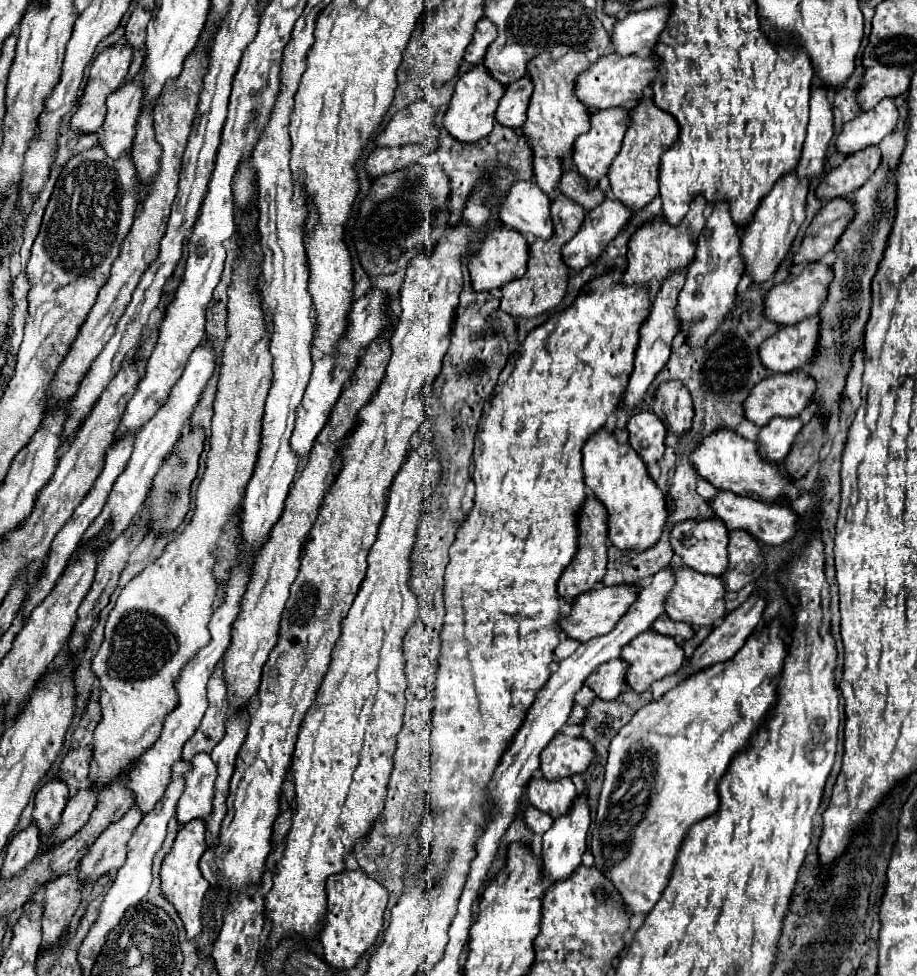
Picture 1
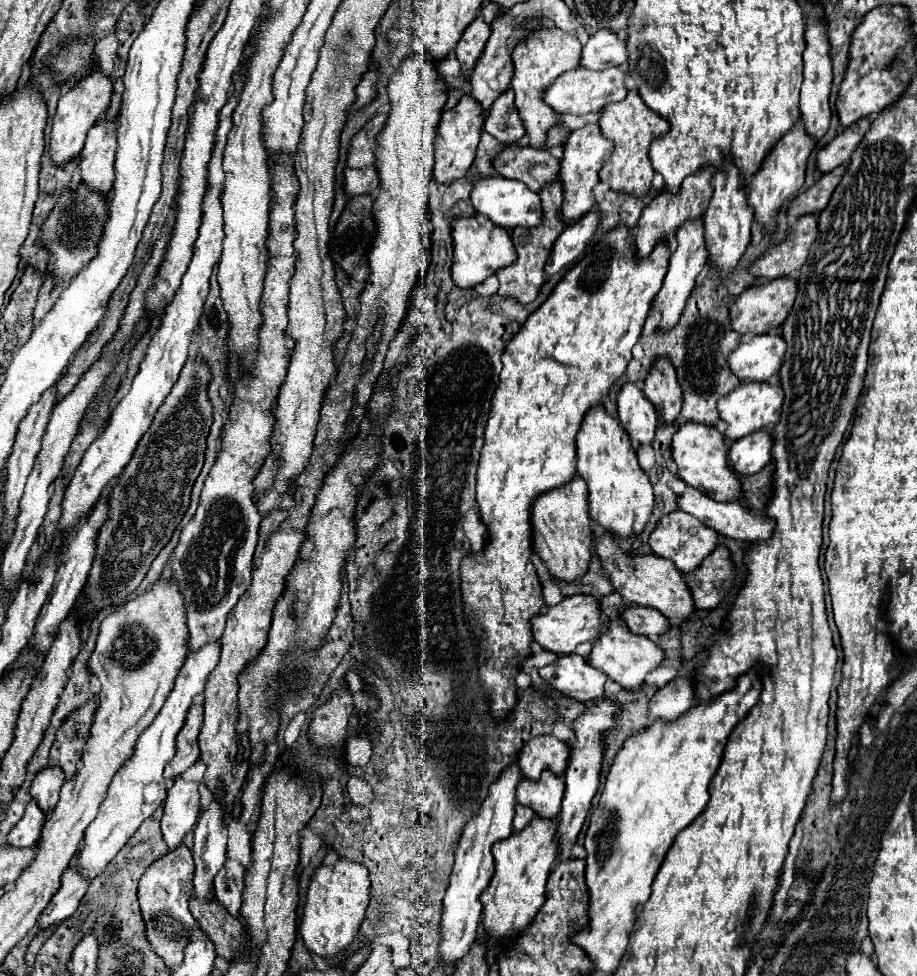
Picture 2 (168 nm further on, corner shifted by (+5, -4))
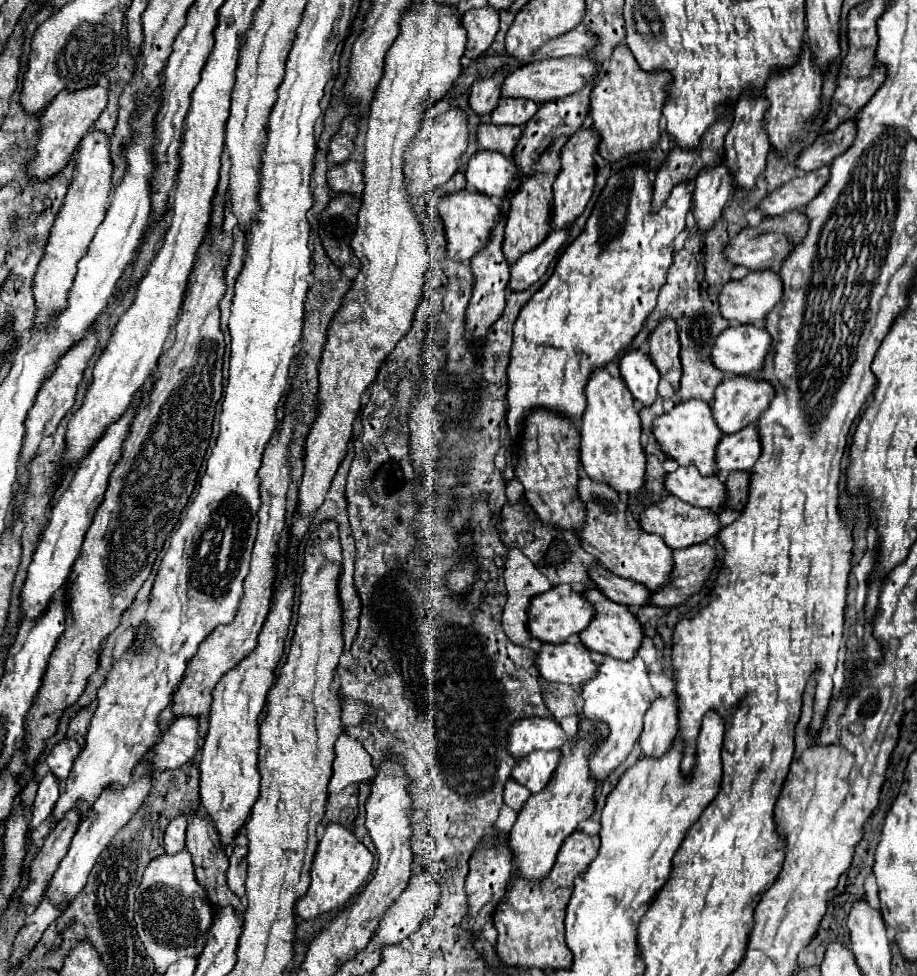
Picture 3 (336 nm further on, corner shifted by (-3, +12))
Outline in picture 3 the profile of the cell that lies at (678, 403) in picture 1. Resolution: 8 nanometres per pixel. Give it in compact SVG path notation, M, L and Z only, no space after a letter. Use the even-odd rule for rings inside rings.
M661 320L649 334L649 356L657 366L661 378L665 378L675 390L681 380L681 360L679 360L679 334L675 320Z

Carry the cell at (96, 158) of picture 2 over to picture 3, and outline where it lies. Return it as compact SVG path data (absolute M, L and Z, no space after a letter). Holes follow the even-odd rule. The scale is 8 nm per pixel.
M91 128L89 134L81 140L77 152L73 154L73 160L75 160L73 182L67 190L67 198L63 200L63 208L59 210L59 216L55 218L51 236L45 246L45 254L33 276L33 298L37 306L33 328L47 326L51 322L51 316L55 316L53 312L57 312L59 308L63 308L63 304L67 304L67 292L71 290L71 284L75 280L77 262L87 254L87 248L99 224L103 222L103 216L109 206L113 162L109 154L107 134Z

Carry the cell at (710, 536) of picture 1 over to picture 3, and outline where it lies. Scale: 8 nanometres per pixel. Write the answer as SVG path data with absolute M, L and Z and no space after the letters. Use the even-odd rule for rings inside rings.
M667 496L665 500L659 500L659 502L643 508L641 514L639 514L639 526L645 532L659 534L665 540L665 544L669 548L673 548L673 550L687 548L687 546L693 546L693 544L701 544L707 538L717 536L717 532L721 528L717 512L705 510L705 508L695 508L695 506L683 502L683 500L675 498L675 496Z

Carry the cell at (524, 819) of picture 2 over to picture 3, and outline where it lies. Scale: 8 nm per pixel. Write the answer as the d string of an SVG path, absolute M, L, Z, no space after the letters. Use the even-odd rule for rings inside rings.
M513 778L507 780L505 784L505 794L503 794L503 800L507 802L507 806L511 806L515 812L519 812L523 808L523 804L527 802L527 798L531 796L531 792L527 792L527 788L523 788L521 784L517 784Z

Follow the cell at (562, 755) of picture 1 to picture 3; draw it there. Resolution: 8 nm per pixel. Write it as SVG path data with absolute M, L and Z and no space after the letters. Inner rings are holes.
M527 718L511 724L509 752L517 760L533 750L557 750L567 742L567 734L551 718Z

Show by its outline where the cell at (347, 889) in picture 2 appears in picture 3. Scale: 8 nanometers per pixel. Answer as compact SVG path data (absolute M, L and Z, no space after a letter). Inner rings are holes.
M333 822L325 828L323 838L319 840L313 866L311 866L311 884L303 898L295 902L295 912L303 920L315 918L319 914L339 910L353 900L353 896L363 888L373 868L373 854L355 838L351 830Z

